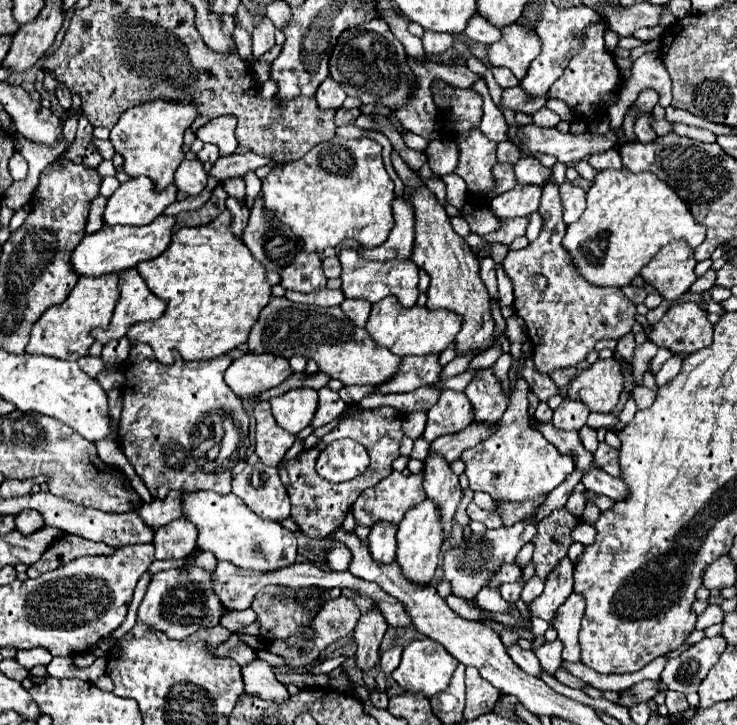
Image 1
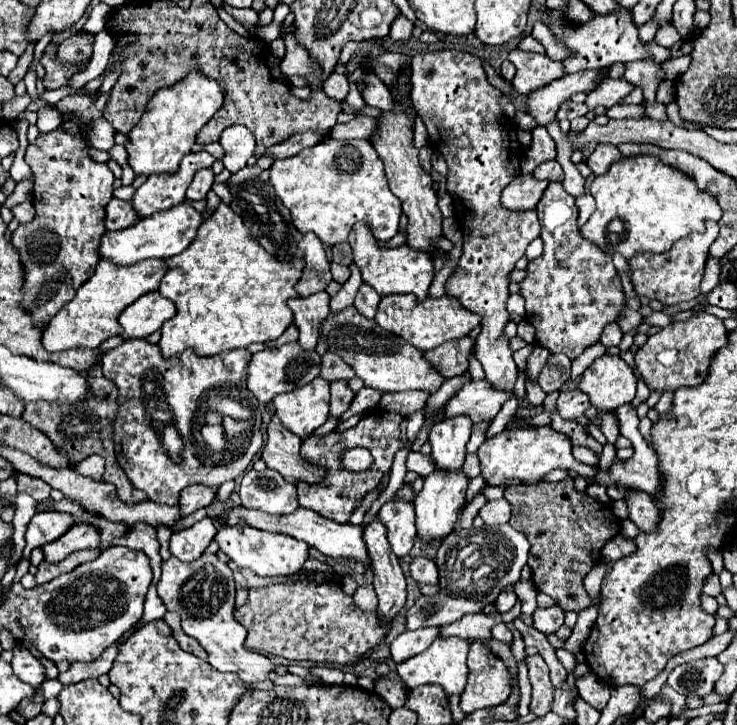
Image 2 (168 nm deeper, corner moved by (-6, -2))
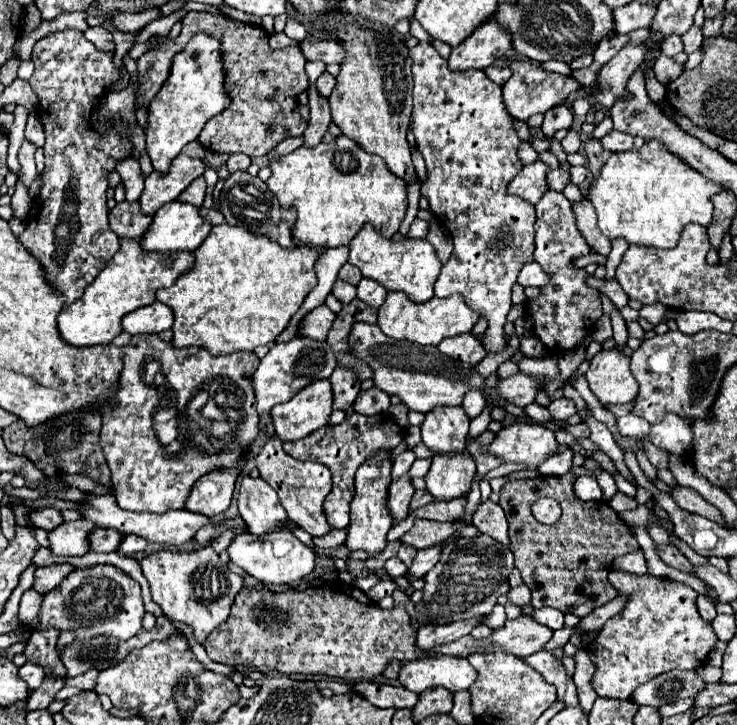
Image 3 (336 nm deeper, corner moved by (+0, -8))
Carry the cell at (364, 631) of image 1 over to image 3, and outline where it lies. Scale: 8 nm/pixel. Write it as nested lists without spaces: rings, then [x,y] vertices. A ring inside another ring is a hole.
[[[377,452],[375,456],[371,456],[371,460],[367,460],[367,464],[361,464],[359,472],[355,474],[355,498],[351,502],[351,524],[347,530],[347,548],[349,550],[365,550],[369,554],[379,554],[385,548],[385,536],[389,532],[391,524],[391,516],[387,516],[387,484],[391,484],[391,452]]]

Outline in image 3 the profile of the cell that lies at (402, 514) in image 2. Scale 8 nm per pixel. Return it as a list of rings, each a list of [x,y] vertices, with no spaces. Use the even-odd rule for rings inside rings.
[[[399,476],[393,478],[391,486],[389,486],[389,498],[387,498],[387,506],[391,510],[391,516],[395,522],[403,522],[409,514],[409,500],[413,498],[413,484],[411,484],[411,476]]]

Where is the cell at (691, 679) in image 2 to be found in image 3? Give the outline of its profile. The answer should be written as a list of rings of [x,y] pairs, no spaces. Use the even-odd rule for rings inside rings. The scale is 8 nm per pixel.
[[[671,670],[655,676],[647,684],[639,686],[631,700],[639,706],[659,708],[663,704],[671,704],[675,700],[687,698],[701,686],[701,680],[691,670]]]

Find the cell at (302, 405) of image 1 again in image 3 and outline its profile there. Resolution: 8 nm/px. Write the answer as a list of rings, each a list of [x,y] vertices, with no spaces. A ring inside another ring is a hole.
[[[317,380],[295,394],[289,402],[271,410],[275,434],[281,442],[299,440],[313,430],[327,426],[333,412],[333,392],[329,380]]]

